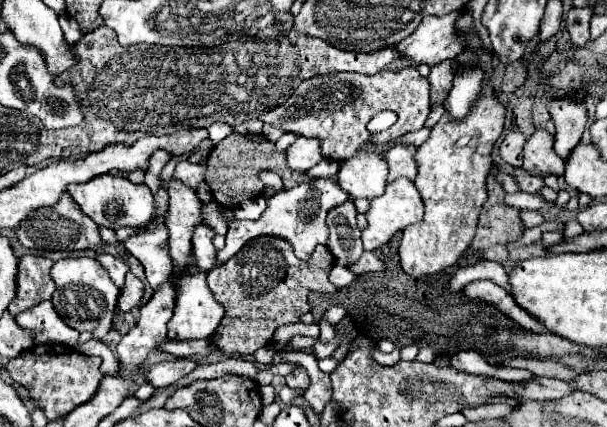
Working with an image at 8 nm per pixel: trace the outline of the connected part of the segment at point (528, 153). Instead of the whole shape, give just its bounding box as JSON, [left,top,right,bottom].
[522,129,564,175]

